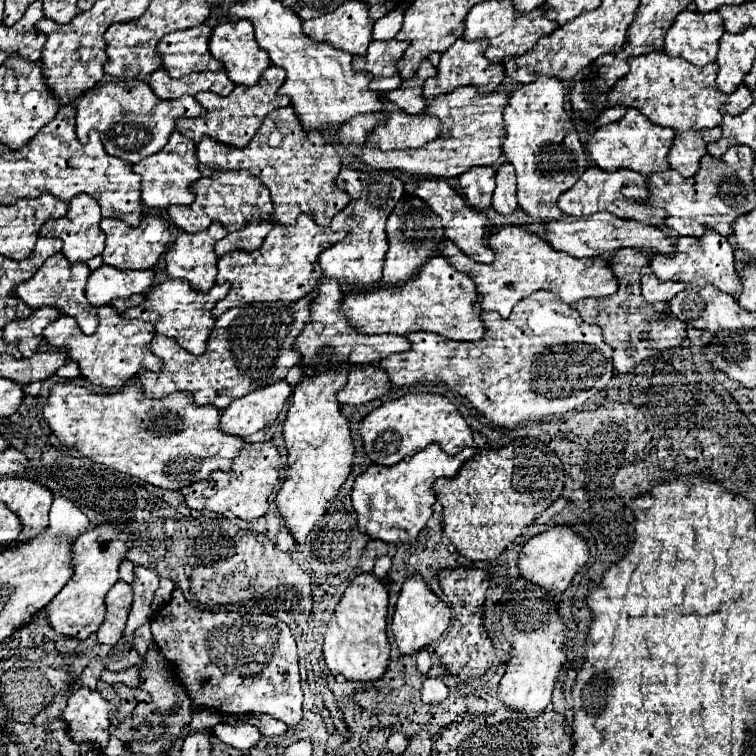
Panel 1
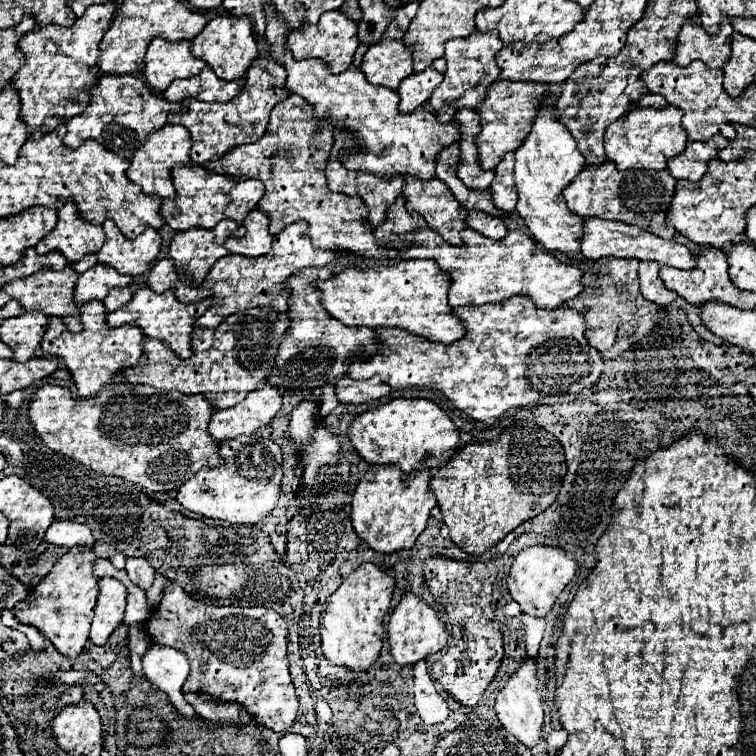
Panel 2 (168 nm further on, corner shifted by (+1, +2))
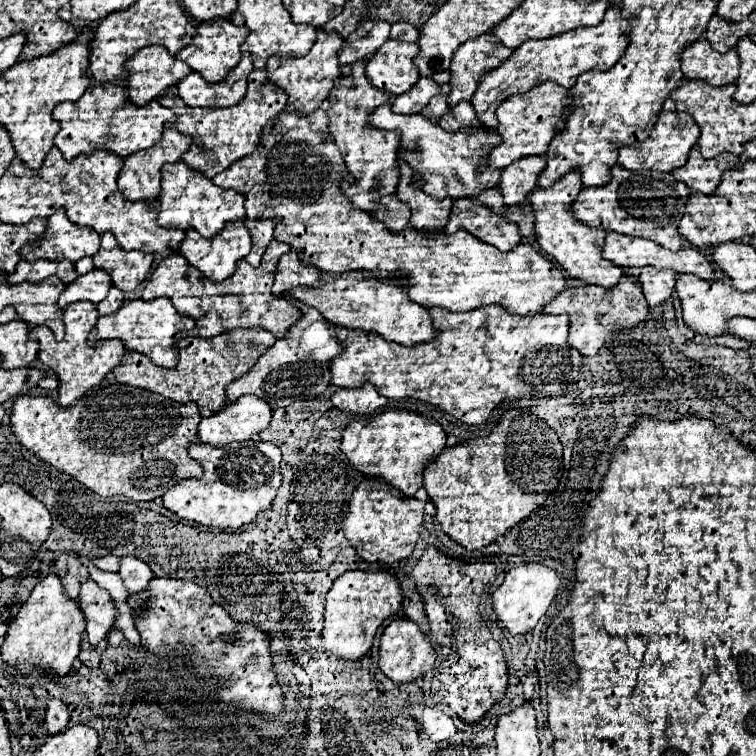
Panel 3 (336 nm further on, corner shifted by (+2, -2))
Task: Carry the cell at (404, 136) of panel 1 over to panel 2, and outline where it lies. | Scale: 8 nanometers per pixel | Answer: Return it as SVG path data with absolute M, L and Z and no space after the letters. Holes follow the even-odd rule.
M274 4L264 6L266 14L266 32L264 38L270 44L272 58L288 70L286 92L298 94L314 108L316 118L320 120L320 128L332 126L334 130L346 130L358 142L358 150L342 152L340 160L350 170L368 170L380 176L394 174L412 174L422 180L430 180L436 176L434 164L440 150L454 140L460 138L458 122L442 124L436 114L426 108L418 108L412 114L400 114L398 110L398 94L390 88L372 86L362 70L356 66L346 68L346 72L332 74L330 68L320 64L320 60L294 60L290 50L286 48L286 36L290 32L282 14L276 12Z

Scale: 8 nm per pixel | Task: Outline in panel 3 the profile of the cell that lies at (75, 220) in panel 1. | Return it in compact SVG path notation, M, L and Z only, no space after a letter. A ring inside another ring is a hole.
M57 210L53 216L47 218L45 236L37 244L25 244L25 248L21 248L21 258L27 260L27 262L39 260L39 258L77 262L77 260L81 260L85 256L93 256L99 250L99 244L101 244L101 236L97 232L93 232L93 228L73 224L63 210Z

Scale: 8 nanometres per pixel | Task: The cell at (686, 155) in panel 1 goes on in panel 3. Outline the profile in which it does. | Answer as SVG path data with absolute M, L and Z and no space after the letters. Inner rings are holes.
M695 146L689 154L689 160L685 166L673 170L673 176L681 182L685 182L691 190L703 192L703 194L713 194L717 190L717 184L721 182L721 176L727 170L733 170L737 166L739 158L733 154L719 154L713 160L705 160Z

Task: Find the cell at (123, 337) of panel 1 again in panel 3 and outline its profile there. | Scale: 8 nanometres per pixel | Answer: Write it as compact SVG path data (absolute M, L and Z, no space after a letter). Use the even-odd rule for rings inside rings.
M73 302L69 304L69 308L63 310L65 338L61 342L55 342L53 332L45 326L35 326L29 332L31 340L39 342L39 360L47 368L51 368L59 378L59 404L61 406L71 406L71 402L79 400L83 394L99 386L107 372L111 372L117 364L121 364L121 358L127 352L119 340L102 340L96 347L87 344L87 336L93 330L97 318L99 318L99 312L91 302Z

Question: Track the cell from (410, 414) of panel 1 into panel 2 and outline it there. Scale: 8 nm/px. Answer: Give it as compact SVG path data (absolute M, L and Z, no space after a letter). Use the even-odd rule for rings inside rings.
M396 398L378 404L352 422L348 436L354 449L368 464L394 464L406 474L420 470L422 464L440 468L460 446L460 436L450 416L438 404L424 398Z

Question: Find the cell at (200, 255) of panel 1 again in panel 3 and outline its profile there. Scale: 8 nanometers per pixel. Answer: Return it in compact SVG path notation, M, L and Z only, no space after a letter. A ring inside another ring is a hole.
M245 220L229 222L221 230L221 234L211 236L211 238L203 238L203 236L199 236L199 232L193 232L193 230L187 230L185 234L187 236L181 244L181 254L187 258L187 262L191 266L195 266L199 272L203 272L203 276L207 276L211 282L223 282L225 278L229 278L231 272L235 270L237 260L245 258L251 250L251 236L245 228Z

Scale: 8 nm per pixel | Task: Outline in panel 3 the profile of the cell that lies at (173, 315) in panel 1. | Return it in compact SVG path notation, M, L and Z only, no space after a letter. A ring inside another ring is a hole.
M155 298L151 302L131 300L125 302L117 312L99 316L93 332L89 334L89 346L97 346L101 340L121 340L125 350L141 352L151 358L153 364L163 368L173 368L177 364L177 346L175 336L193 328L195 320L185 318L173 310L169 298Z

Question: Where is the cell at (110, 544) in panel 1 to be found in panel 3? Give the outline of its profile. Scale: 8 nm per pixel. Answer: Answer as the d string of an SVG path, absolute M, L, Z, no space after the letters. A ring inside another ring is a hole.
M45 576L33 588L31 596L9 624L5 642L1 646L5 664L13 666L21 676L35 672L65 676L71 670L73 660L79 656L81 636L85 634L85 616L77 606L77 602L65 598L59 576Z

